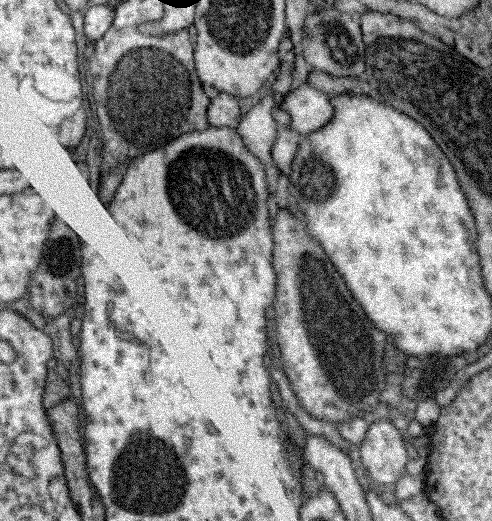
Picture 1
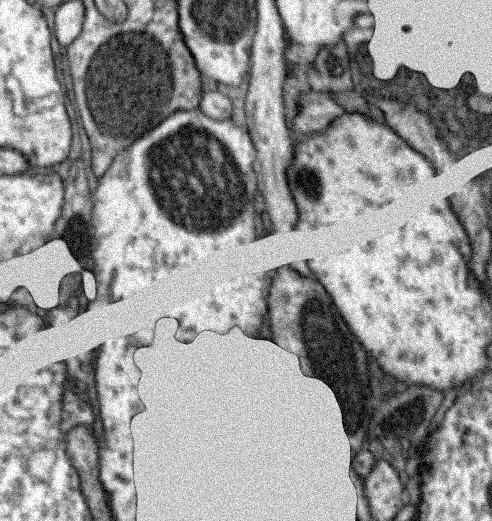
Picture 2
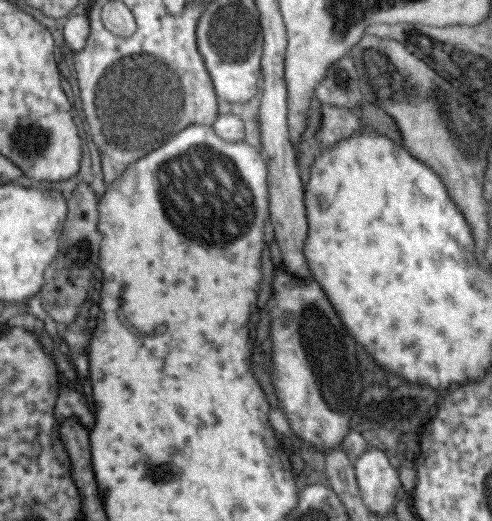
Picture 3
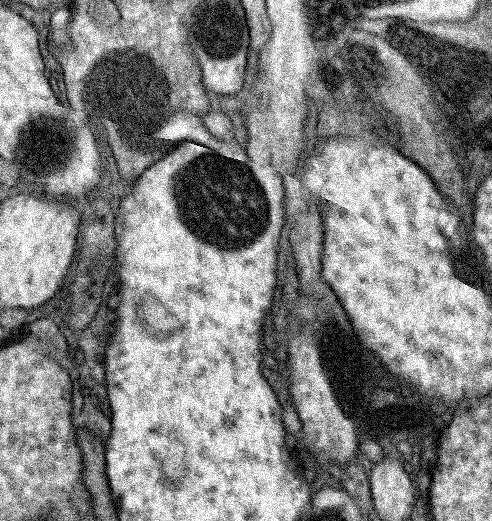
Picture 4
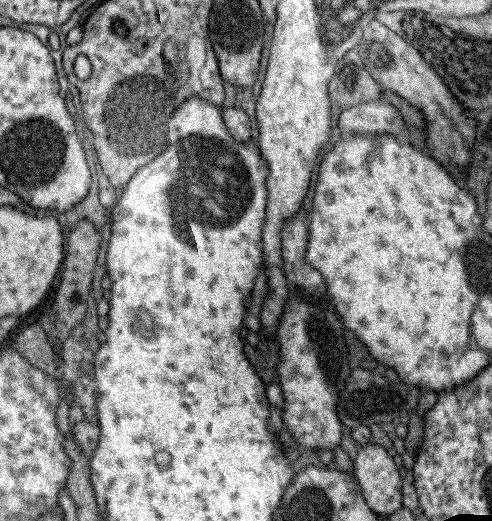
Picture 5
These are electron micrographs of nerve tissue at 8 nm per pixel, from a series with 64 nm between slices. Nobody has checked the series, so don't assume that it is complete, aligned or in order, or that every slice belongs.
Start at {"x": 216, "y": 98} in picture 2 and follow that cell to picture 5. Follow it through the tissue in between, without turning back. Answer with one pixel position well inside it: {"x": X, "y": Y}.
{"x": 239, "y": 125}

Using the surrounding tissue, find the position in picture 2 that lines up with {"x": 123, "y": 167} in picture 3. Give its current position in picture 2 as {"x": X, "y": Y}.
{"x": 116, "y": 153}

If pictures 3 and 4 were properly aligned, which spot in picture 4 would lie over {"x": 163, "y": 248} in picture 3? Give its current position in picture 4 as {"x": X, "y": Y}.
{"x": 178, "y": 254}

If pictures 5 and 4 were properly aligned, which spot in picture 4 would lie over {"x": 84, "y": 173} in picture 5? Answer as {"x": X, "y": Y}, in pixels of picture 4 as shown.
{"x": 98, "y": 165}

